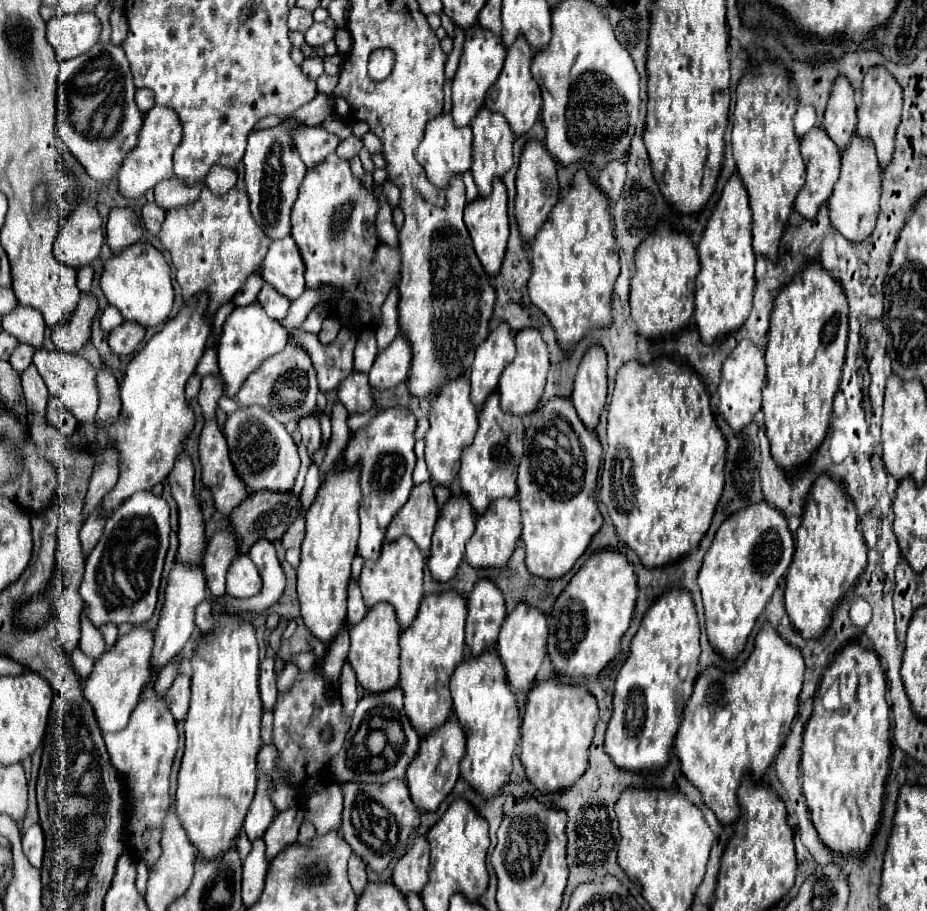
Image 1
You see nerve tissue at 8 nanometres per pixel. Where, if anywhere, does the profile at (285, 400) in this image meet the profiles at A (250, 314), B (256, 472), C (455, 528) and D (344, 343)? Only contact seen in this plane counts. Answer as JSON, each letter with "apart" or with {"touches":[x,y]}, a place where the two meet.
{"A":{"touches":[258,368]},"B":{"touches":[265,409]},"C":"apart","D":{"touches":[311,361]}}

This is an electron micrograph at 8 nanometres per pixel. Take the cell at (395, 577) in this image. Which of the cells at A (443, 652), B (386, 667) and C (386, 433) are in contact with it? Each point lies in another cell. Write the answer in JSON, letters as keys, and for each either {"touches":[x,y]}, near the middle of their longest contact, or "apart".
{"A":{"touches":[416,615]},"B":{"touches":[393,609]},"C":{"touches":[378,555]}}

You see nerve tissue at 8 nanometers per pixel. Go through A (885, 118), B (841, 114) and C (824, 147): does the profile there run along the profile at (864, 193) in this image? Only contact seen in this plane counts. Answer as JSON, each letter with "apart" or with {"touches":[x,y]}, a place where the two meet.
{"A":{"touches":[873,149]},"B":{"touches":[848,144]},"C":{"touches":[838,177]}}

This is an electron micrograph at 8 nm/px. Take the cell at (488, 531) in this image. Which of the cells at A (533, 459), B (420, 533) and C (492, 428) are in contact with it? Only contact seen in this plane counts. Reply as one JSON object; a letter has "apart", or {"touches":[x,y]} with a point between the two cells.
{"A":{"touches":[521,518]},"B":"apart","C":{"touches":[495,500]}}

